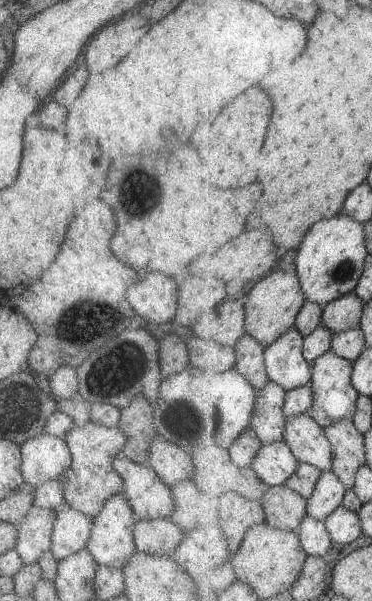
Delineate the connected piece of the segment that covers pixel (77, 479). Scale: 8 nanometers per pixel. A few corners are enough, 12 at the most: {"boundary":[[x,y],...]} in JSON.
{"boundary":[[52,411],[43,432],[63,438],[57,478],[66,507],[90,518],[123,482],[111,462],[125,434]]}

